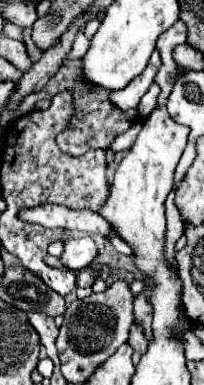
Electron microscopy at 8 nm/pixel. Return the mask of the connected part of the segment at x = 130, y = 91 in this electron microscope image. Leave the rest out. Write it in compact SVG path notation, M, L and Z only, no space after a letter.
M155 51L153 57L149 59L149 65L147 65L145 71L141 73L141 77L135 77L135 79L127 85L127 89L117 91L117 93L111 93L109 101L111 101L117 109L121 109L121 111L135 109L135 107L139 105L141 97L147 93L149 85L153 83L153 77L155 77L155 73L157 73L159 67L161 67L161 59L159 59L159 53Z

